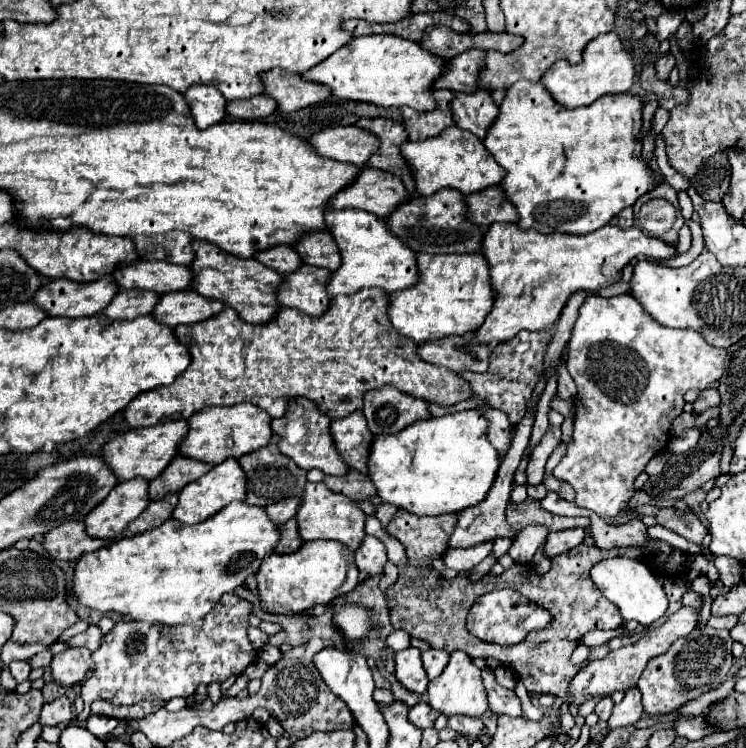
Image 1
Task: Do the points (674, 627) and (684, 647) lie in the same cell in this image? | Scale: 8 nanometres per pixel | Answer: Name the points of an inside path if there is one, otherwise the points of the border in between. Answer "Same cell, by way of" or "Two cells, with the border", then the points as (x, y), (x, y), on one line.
Two cells, with the border (637, 687), (638, 681), (646, 670), (648, 663), (654, 657), (666, 653), (674, 641), (677, 641), (680, 637), (686, 637), (697, 626)

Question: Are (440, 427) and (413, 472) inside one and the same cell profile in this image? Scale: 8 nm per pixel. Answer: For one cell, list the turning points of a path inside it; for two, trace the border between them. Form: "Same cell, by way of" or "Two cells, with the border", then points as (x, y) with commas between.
Same cell, by way of (424, 464)

